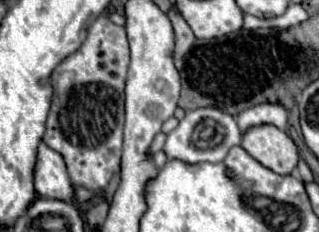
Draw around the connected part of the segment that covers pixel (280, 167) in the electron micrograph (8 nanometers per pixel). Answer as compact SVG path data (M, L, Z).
M261 125L245 131L241 147L261 165L279 175L291 175L299 163L299 151L291 137L273 125Z

